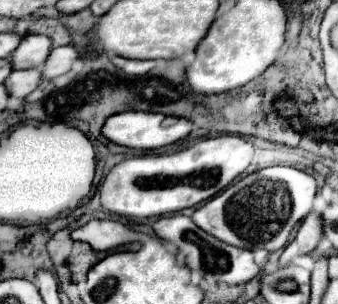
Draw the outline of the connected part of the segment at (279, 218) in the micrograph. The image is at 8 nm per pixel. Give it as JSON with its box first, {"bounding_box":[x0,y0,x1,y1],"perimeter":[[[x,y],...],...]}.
{"bounding_box":[192,166,316,252],"perimeter":[[[268,166],[244,176],[210,198],[192,214],[192,220],[204,232],[232,246],[248,250],[266,248],[272,252],[286,246],[290,230],[312,210],[314,194],[316,180],[312,174],[294,166]]]}

